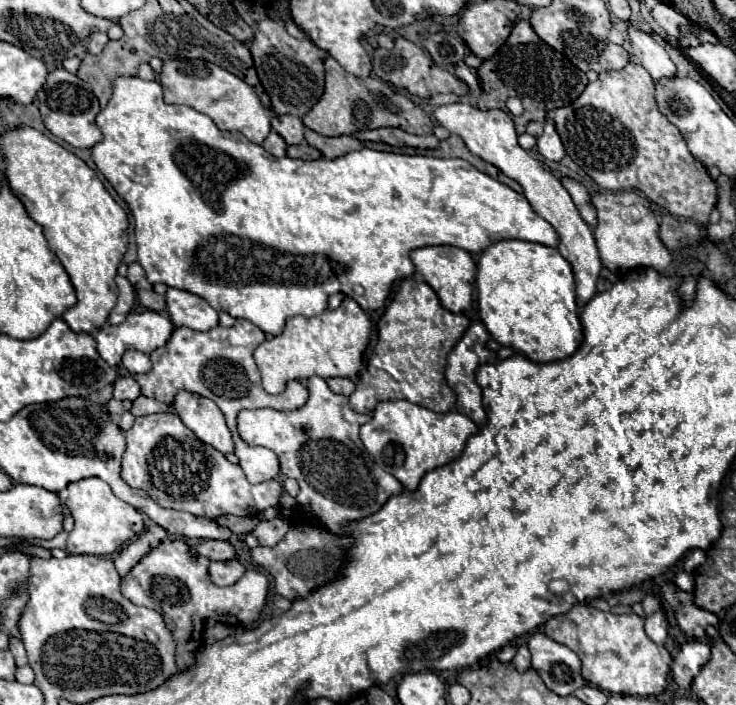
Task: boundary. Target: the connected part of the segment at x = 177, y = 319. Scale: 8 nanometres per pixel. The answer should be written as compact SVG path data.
M167 289L165 301L167 301L167 315L175 327L189 327L193 331L209 331L213 329L213 325L219 323L217 311L205 299L189 291Z

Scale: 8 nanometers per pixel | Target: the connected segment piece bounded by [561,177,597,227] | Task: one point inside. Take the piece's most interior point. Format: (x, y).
(578, 193)

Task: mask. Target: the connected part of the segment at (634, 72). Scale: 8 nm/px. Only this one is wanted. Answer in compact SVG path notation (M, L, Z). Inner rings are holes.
M629 63L621 71L605 71L597 81L589 83L581 97L571 105L555 109L551 113L557 131L561 133L561 141L565 145L567 155L603 189L623 191L623 189L639 189L647 195L649 201L667 209L675 217L689 217L699 221L699 225L707 225L709 213L717 203L717 185L709 177L707 169L691 155L687 143L679 129L657 109L655 103L655 85L641 69L641 65Z

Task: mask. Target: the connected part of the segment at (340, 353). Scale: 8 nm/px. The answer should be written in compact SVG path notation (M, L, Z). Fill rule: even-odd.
M343 299L337 309L325 309L317 317L289 317L283 333L263 341L255 351L253 359L259 367L263 389L277 395L285 389L287 381L309 379L313 375L321 379L347 377L355 379L363 367L363 353L371 335L371 321L363 309L351 299Z

